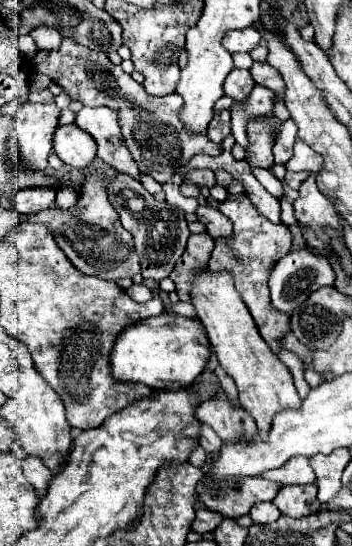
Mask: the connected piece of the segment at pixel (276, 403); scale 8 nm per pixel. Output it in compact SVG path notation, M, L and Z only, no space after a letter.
M209 267L199 269L191 285L191 303L203 327L207 329L219 365L227 371L229 377L233 377L237 385L241 407L257 423L261 439L267 439L273 417L285 409L297 409L301 405L297 389L293 385L291 371L287 369L285 363L279 361L275 353L271 353L271 349L259 335L255 321L247 311L247 305L243 303L241 295L235 291L233 277L229 271L215 273Z

